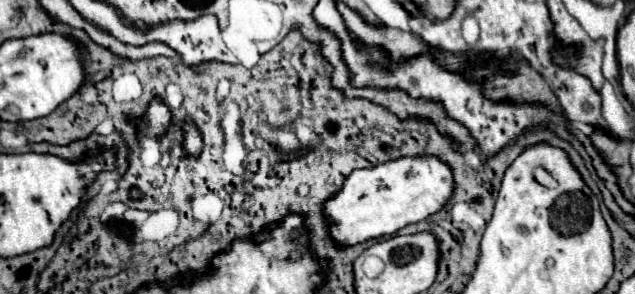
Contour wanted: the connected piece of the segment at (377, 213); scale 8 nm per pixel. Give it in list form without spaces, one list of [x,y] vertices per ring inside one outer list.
[[[436,154],[426,156],[402,156],[378,164],[376,168],[364,168],[352,172],[344,188],[324,204],[324,214],[332,218],[332,238],[342,246],[352,246],[380,236],[390,236],[406,224],[420,222],[430,214],[442,210],[454,192],[454,176],[448,162]]]

